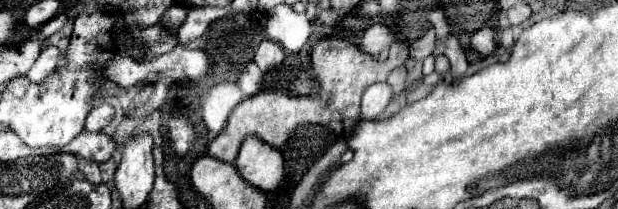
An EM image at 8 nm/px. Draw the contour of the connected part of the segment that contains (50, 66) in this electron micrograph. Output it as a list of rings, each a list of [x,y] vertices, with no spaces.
[[[45,47],[25,77],[31,81],[45,81],[45,77],[49,77],[61,65],[63,65],[63,59],[61,59],[59,49],[57,47]]]

